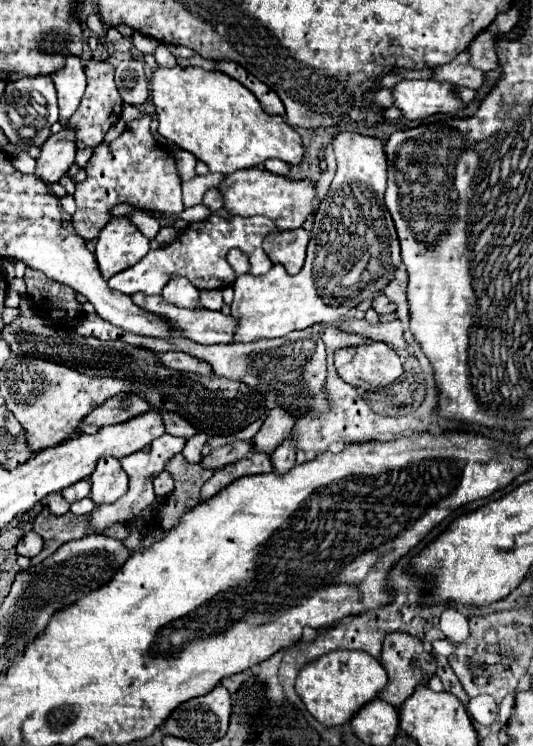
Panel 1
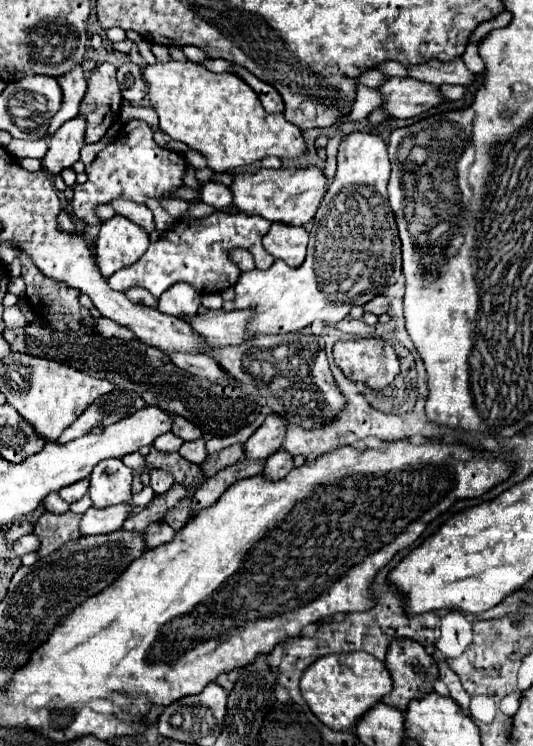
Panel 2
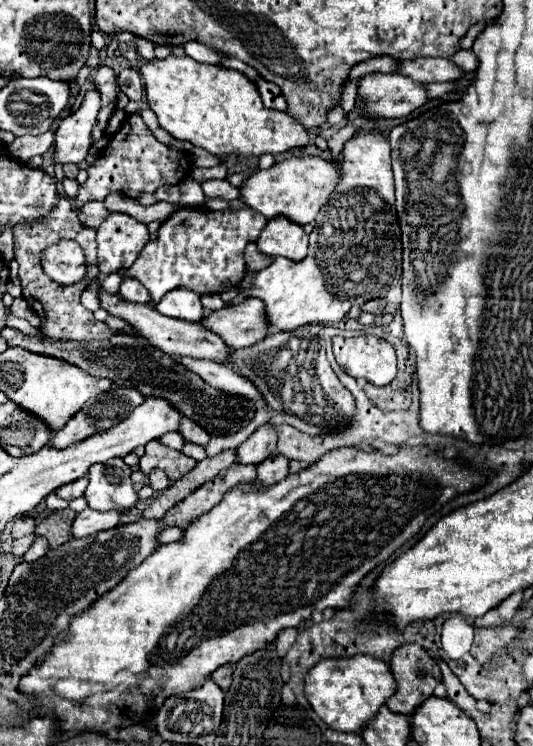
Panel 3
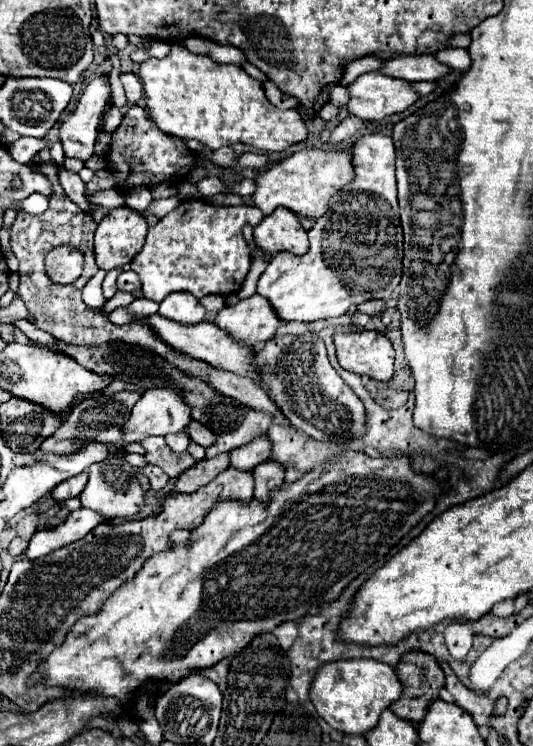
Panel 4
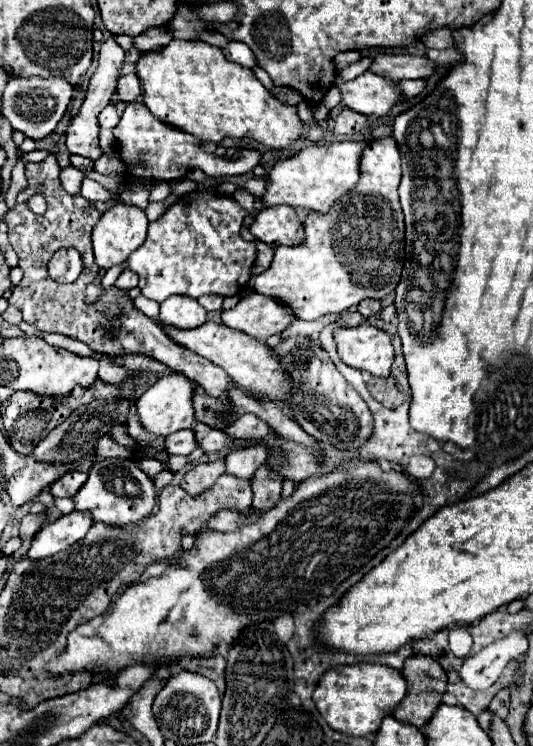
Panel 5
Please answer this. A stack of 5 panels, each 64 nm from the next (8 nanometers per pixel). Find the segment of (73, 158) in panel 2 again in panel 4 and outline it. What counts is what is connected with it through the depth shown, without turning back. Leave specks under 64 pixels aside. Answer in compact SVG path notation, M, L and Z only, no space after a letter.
M108 74L96 76L78 100L76 110L60 126L60 142L66 158L88 160L94 154L98 122L110 96Z

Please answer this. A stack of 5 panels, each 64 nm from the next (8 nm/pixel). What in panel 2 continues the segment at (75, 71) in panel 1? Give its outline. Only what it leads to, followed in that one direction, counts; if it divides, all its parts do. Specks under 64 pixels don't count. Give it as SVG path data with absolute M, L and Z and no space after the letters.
M76 64L68 74L60 76L58 78L58 86L62 90L62 108L60 112L52 118L52 134L66 122L66 120L72 120L76 114L78 114L78 106L80 106L80 100L86 92L86 78L84 78L84 70L80 64Z

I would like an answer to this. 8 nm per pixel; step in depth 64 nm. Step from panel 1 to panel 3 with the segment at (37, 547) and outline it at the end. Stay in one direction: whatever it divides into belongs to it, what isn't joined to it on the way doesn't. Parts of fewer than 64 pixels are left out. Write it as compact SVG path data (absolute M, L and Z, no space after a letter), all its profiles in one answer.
M34 534L14 540L14 544L12 544L12 554L14 554L14 556L24 556L24 554L28 552L28 548L32 546L32 542L34 542L34 540L36 540L36 536L34 536Z

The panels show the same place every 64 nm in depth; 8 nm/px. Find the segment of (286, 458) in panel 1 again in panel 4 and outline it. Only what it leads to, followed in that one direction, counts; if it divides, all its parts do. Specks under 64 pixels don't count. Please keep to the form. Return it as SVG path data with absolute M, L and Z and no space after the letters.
M266 460L262 464L258 464L254 468L254 478L256 478L256 486L254 486L254 496L262 502L268 500L268 494L280 486L284 482L284 464L276 462L276 460Z

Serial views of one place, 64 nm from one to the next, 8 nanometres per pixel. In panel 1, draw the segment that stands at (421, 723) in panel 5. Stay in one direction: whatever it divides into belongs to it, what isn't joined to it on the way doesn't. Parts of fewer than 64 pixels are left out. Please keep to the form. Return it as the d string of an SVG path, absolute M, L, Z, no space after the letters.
M390 632L382 640L382 654L380 654L380 664L384 666L388 674L388 686L378 692L378 698L386 700L392 706L400 706L408 696L412 696L416 686L426 686L432 674L436 672L436 660L430 652L424 650L422 642L406 632Z

